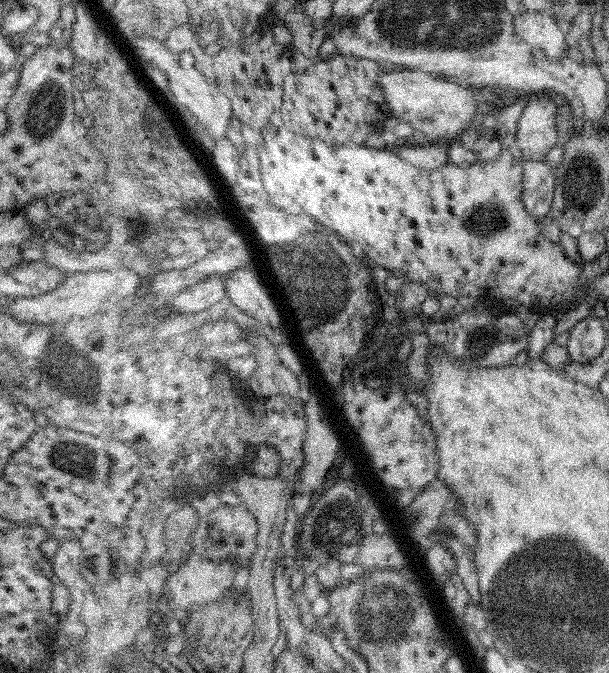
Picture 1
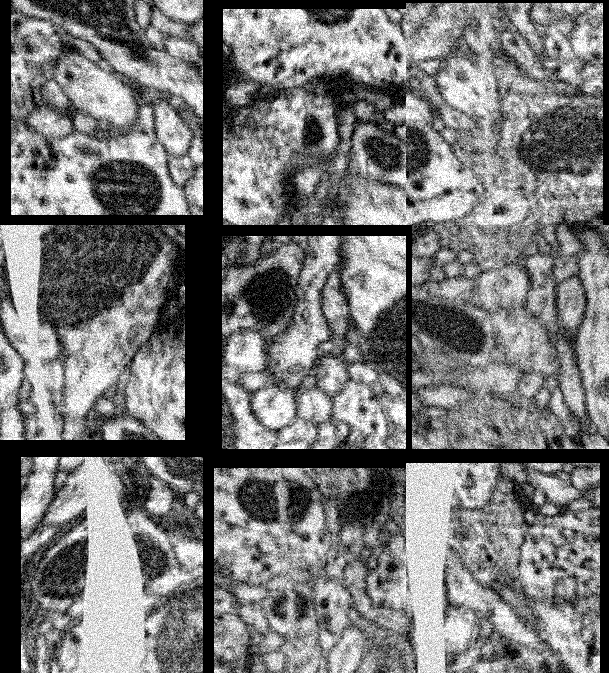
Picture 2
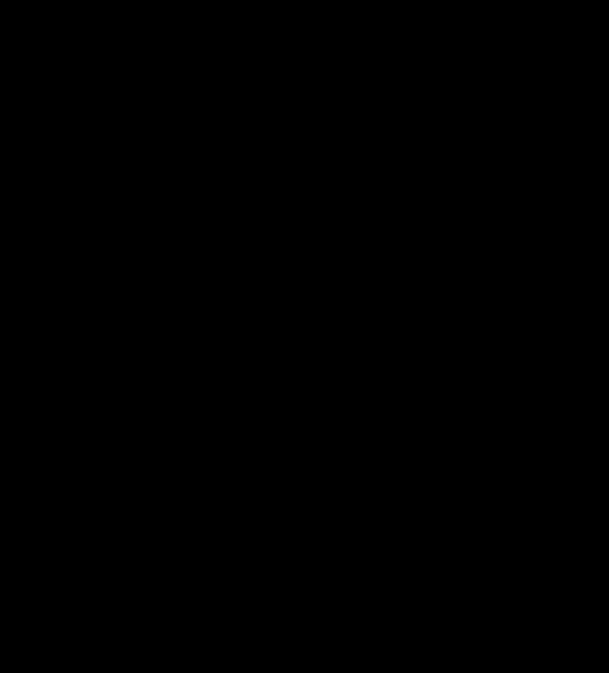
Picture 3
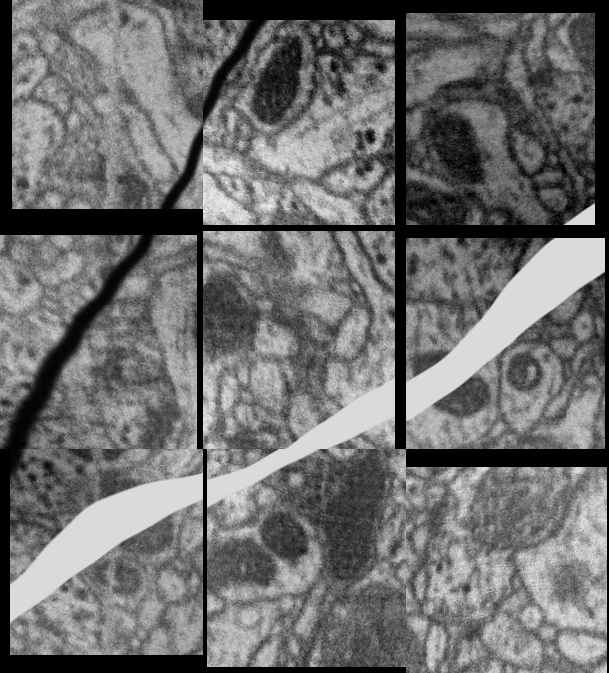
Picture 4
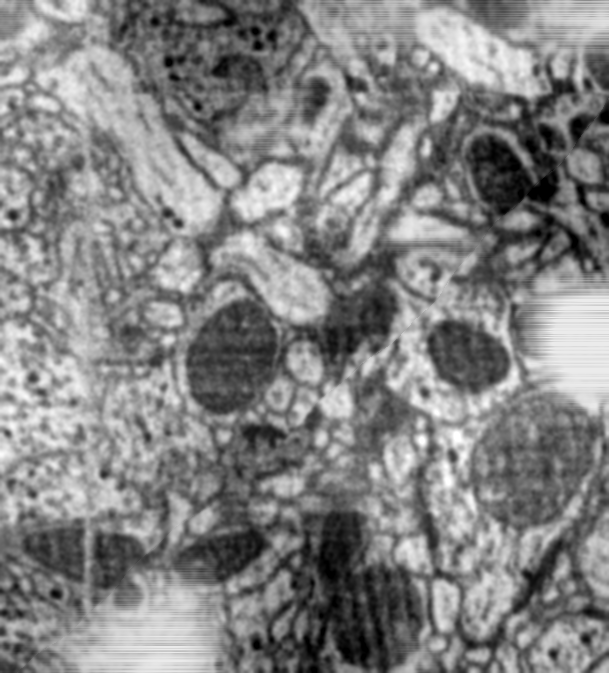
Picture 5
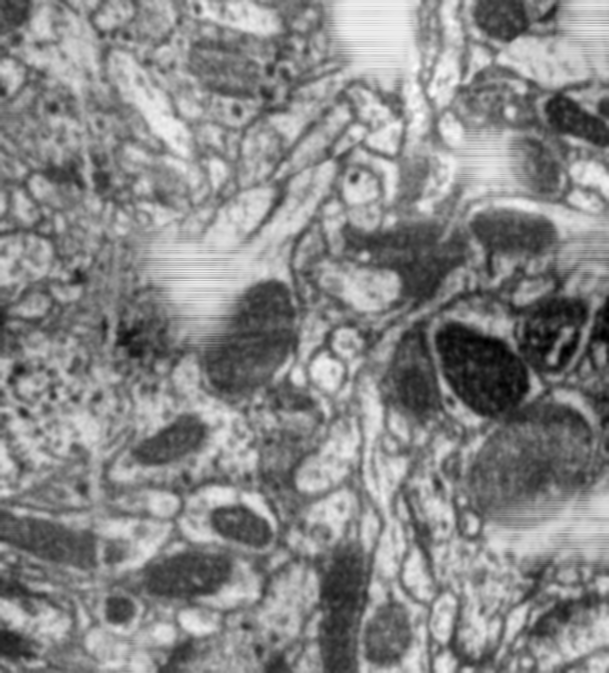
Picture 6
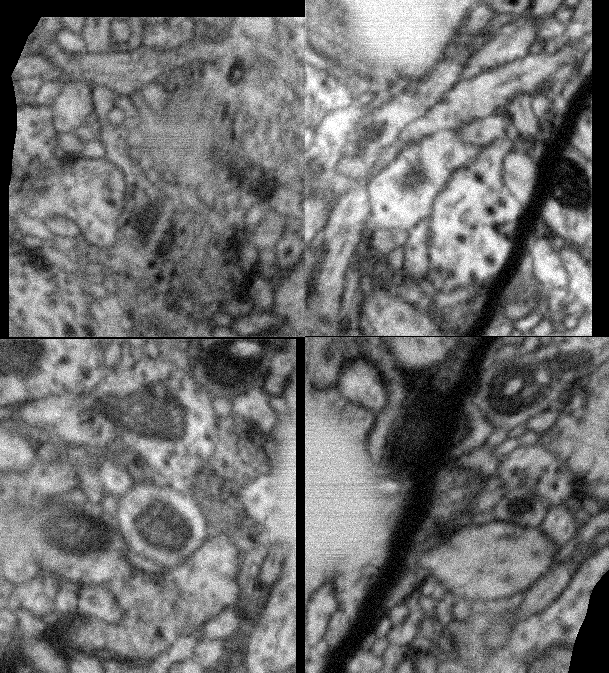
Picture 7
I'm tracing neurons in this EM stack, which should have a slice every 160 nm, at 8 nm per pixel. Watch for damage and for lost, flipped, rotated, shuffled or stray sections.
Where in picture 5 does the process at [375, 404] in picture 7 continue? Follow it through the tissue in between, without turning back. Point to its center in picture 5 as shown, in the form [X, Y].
[305, 360]

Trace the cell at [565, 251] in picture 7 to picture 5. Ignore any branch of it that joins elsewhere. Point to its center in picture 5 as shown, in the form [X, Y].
[585, 166]

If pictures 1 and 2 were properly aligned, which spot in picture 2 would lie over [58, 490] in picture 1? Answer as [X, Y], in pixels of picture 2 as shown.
[246, 521]

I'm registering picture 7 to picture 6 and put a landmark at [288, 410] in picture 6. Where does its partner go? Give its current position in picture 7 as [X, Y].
[242, 442]

